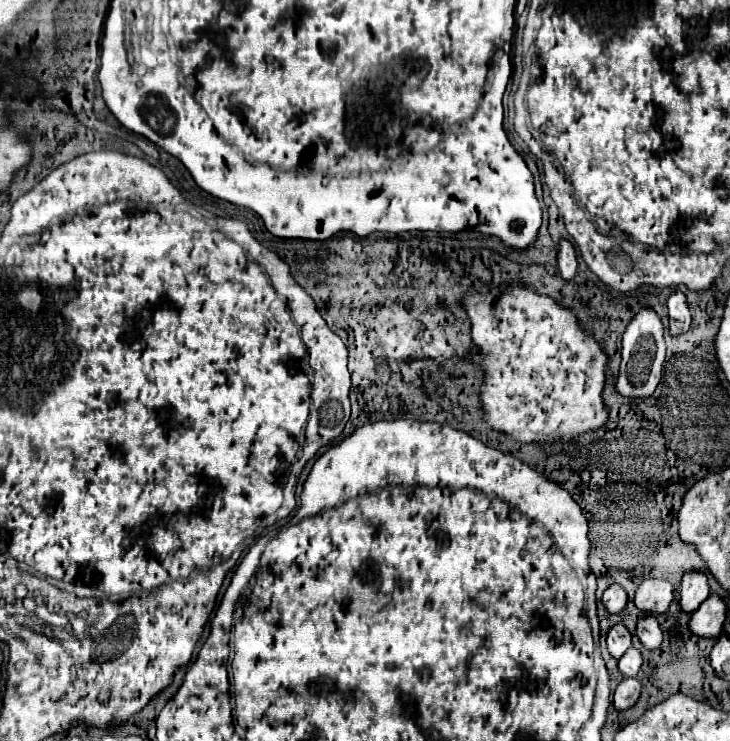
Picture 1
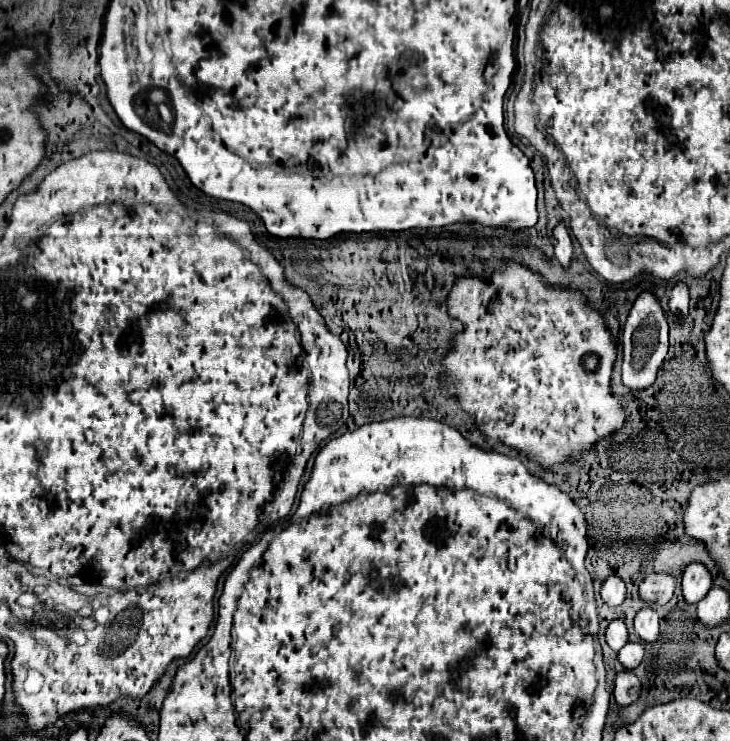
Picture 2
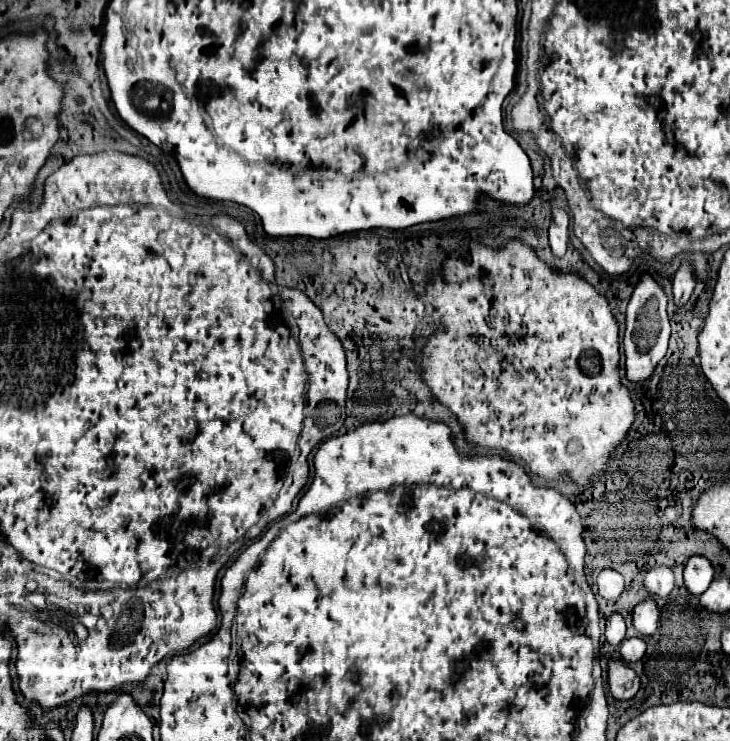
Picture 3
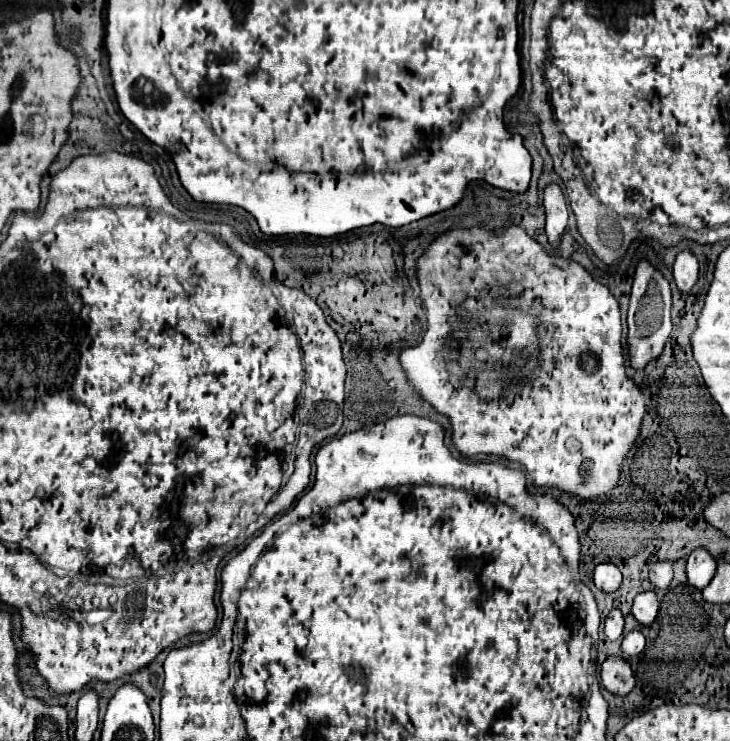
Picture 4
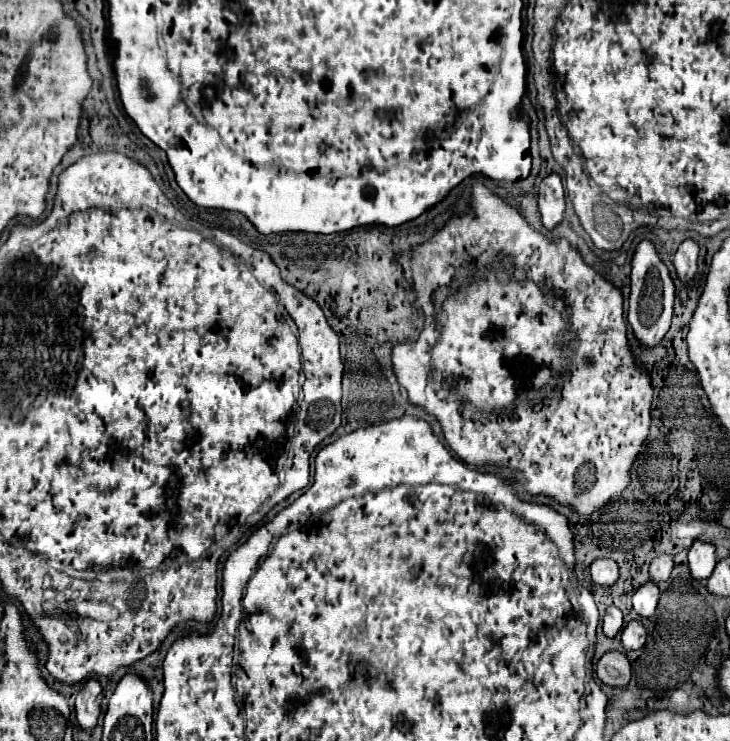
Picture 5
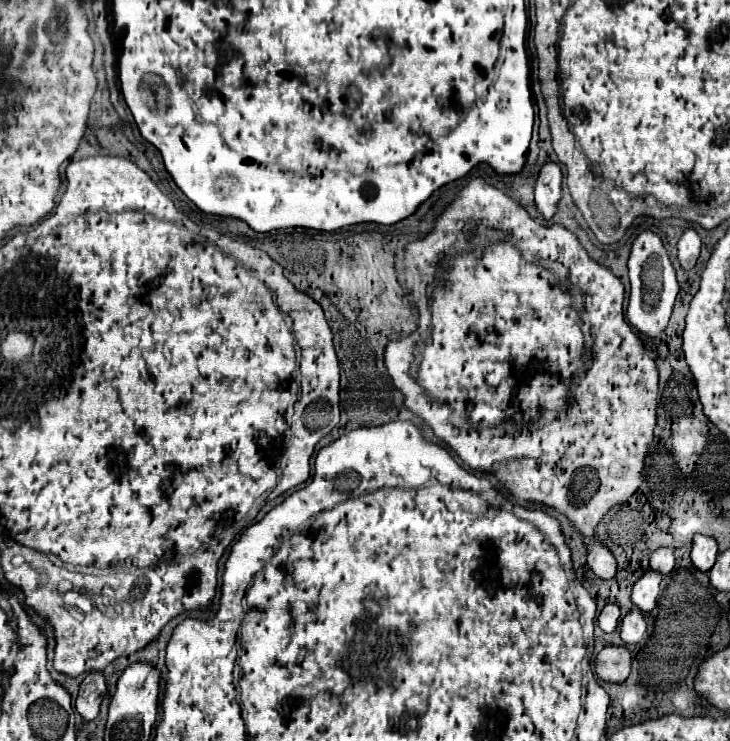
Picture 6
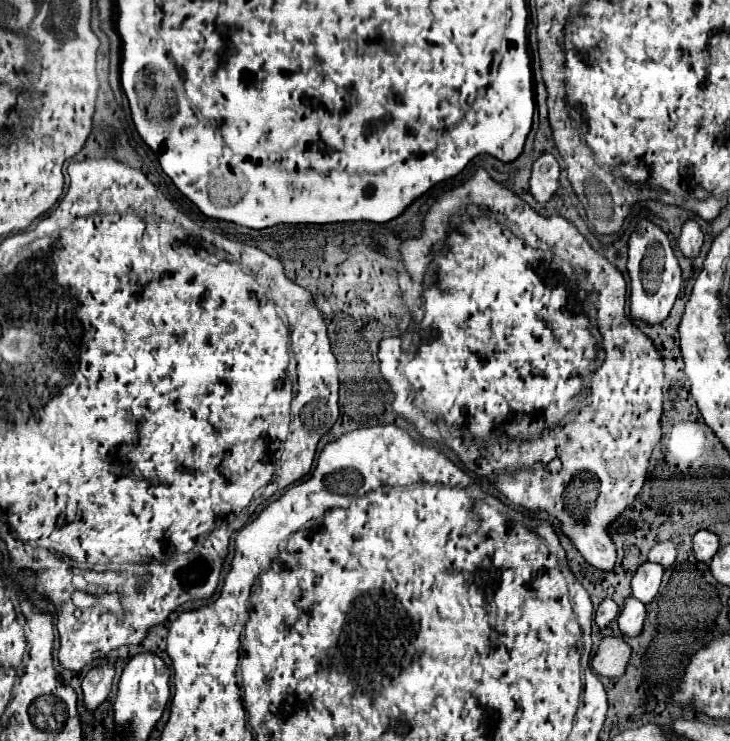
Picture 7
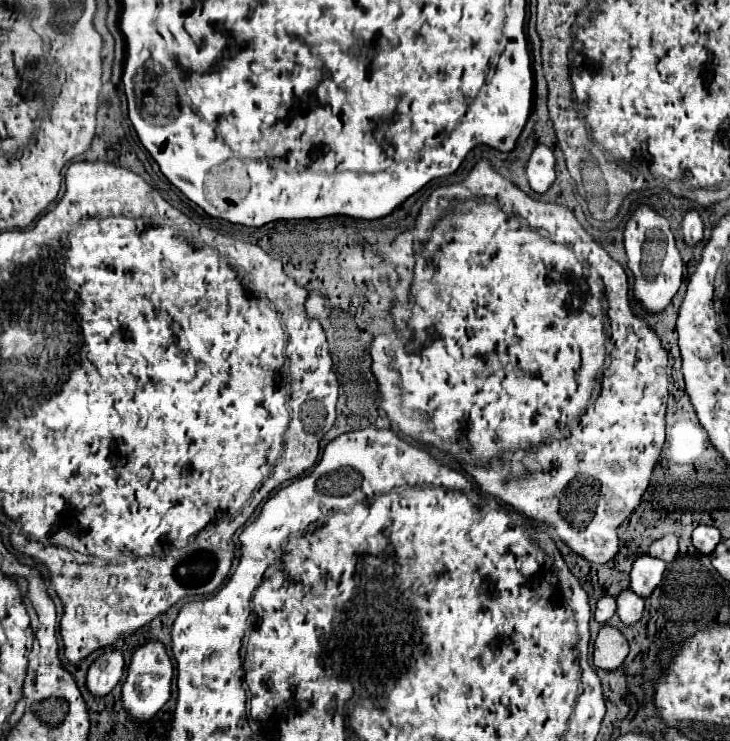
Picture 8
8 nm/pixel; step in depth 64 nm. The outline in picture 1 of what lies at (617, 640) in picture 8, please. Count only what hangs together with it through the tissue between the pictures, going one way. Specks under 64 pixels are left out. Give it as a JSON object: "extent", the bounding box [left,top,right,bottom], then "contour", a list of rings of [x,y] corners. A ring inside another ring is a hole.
{"extent":[612,678,640,712],"contour":[[[624,678],[614,692],[612,704],[618,712],[626,712],[638,702],[638,696],[640,696],[640,682],[636,678]]]}

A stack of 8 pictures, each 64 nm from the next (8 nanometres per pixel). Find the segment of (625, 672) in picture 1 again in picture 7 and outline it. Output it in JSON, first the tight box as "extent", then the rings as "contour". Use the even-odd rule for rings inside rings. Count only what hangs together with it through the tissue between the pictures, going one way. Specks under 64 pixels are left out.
{"extent":[618,596,646,638],"contour":[[[634,596],[626,598],[624,610],[618,618],[620,630],[624,638],[636,638],[642,634],[642,626],[644,626],[644,618],[646,618],[646,608],[644,604],[640,604]]]}

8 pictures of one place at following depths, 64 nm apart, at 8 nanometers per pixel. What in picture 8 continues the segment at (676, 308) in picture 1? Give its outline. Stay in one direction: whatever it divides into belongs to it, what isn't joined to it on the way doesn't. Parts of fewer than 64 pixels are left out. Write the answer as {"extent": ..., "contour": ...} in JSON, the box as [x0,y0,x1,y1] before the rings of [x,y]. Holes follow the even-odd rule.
{"extent":[682,212,704,246],"contour":[[[688,212],[682,220],[682,240],[688,246],[696,246],[698,242],[702,242],[702,232],[704,232],[704,224],[698,212]]]}

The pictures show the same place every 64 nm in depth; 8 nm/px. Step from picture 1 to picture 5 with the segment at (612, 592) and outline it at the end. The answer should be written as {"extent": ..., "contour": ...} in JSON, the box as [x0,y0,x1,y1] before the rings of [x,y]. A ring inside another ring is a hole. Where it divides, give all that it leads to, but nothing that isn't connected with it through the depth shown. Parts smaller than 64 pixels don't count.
{"extent":[592,560,618,586],"contour":[[[596,560],[592,564],[592,580],[598,584],[598,586],[612,586],[616,580],[618,580],[618,564],[614,560]]]}

